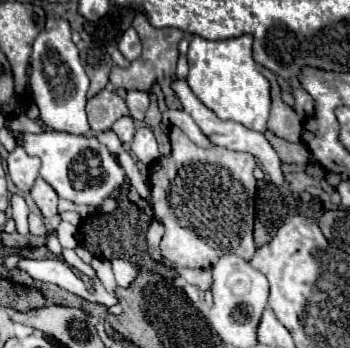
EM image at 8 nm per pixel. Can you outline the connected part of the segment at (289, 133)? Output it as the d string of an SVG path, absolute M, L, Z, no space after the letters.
M259 66L259 70L261 70L261 74L269 80L269 84L271 84L271 116L269 116L269 124L267 124L267 128L275 134L275 136L279 136L279 138L283 138L283 140L289 140L289 142L301 142L301 134L303 134L303 118L291 108L291 106L287 106L283 100L281 100L281 90L279 90L279 84L277 84L277 76L271 72L271 70L267 70L267 68L263 68L263 66Z

